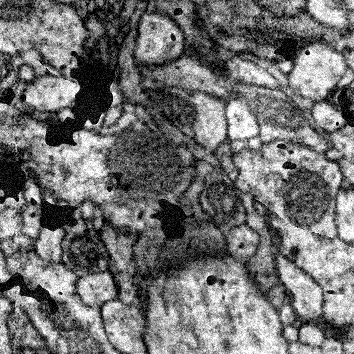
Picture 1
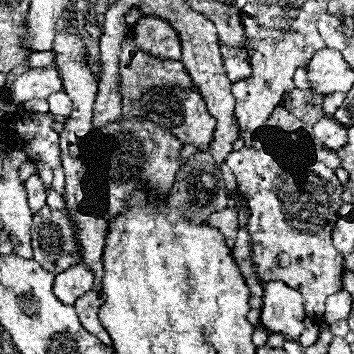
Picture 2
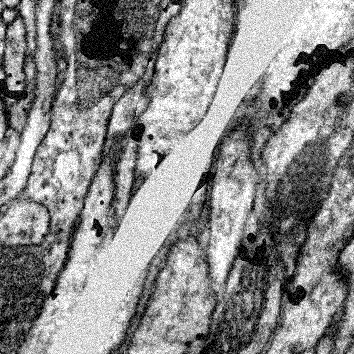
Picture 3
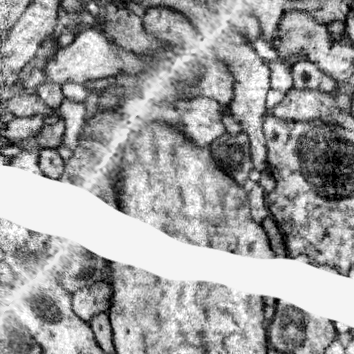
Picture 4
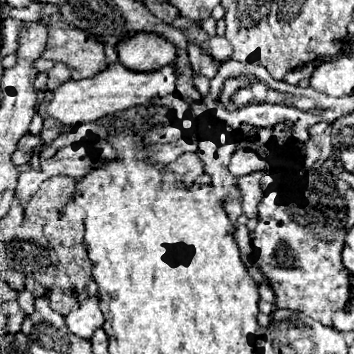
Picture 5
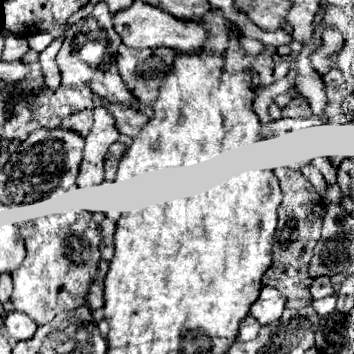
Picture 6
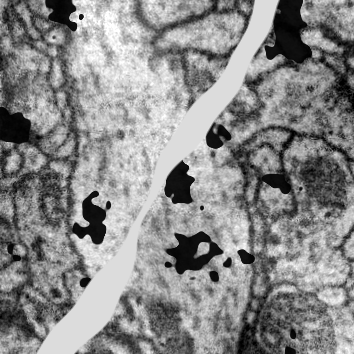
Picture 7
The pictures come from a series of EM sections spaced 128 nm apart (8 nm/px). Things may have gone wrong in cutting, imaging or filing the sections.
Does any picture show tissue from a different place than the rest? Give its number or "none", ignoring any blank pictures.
3

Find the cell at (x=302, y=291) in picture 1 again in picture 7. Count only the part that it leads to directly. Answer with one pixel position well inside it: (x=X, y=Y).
(x=301, y=336)

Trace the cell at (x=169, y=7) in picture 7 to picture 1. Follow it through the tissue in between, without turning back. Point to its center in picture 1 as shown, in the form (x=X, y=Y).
(x=160, y=41)

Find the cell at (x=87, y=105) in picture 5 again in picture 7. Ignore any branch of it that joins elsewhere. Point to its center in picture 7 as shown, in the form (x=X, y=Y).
(x=219, y=33)

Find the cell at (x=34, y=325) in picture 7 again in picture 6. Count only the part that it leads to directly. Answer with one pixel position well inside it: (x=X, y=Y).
(x=324, y=306)

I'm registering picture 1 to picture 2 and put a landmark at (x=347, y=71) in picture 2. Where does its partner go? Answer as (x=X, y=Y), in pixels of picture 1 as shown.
(x=349, y=59)

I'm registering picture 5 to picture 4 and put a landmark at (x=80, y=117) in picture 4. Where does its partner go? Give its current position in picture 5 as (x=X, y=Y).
(x=54, y=158)

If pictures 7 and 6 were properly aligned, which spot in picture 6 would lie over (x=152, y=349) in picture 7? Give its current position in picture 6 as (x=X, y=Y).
(x=220, y=347)

